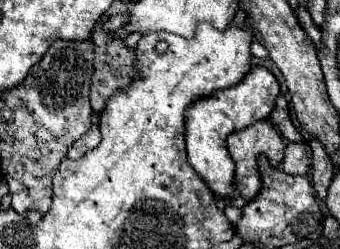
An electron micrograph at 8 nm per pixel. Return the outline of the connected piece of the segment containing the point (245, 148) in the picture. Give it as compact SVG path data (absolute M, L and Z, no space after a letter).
M256 121L254 125L248 125L246 129L240 129L236 133L232 133L228 139L226 139L226 145L228 145L228 151L236 163L236 189L238 193L252 201L256 197L256 191L260 191L260 171L258 171L258 155L264 153L272 165L280 165L280 161L284 159L284 139L280 135L280 131L268 121Z

